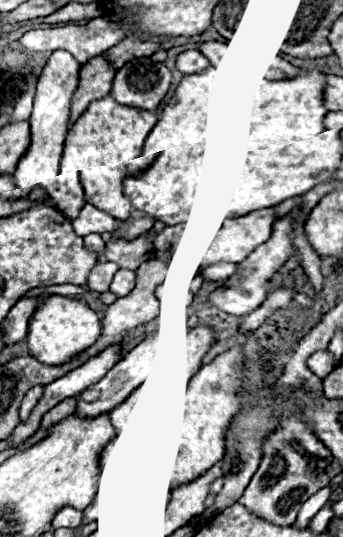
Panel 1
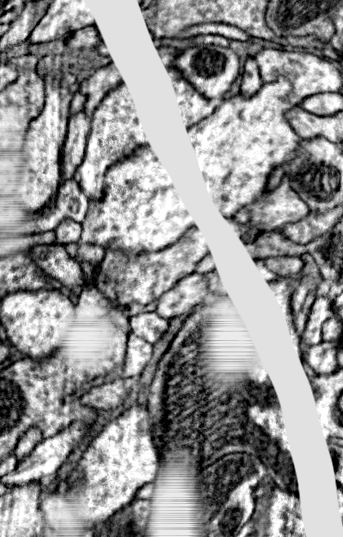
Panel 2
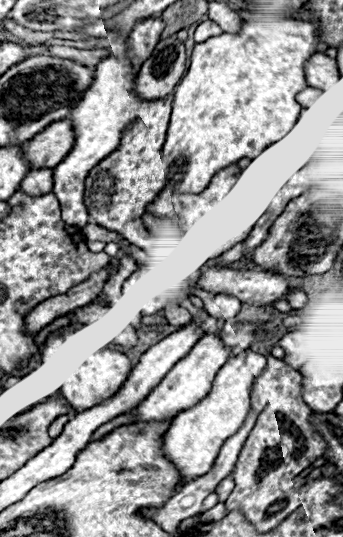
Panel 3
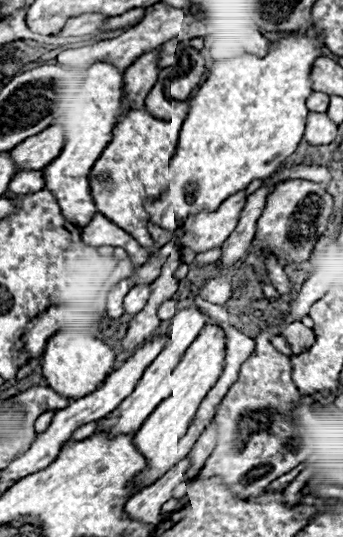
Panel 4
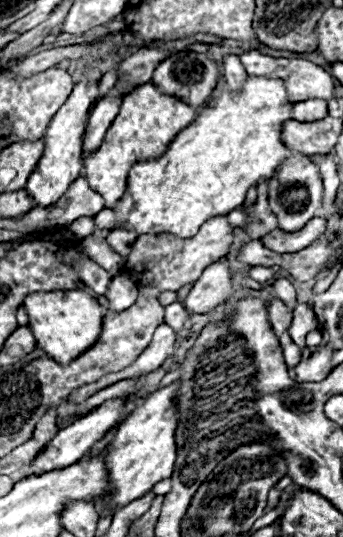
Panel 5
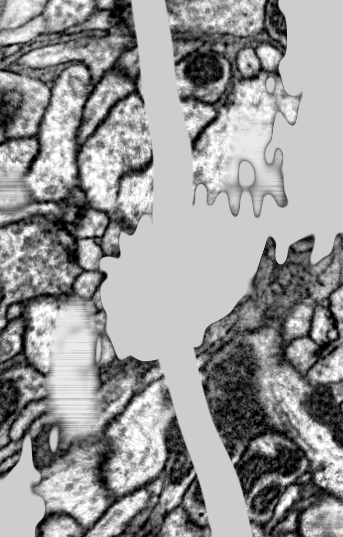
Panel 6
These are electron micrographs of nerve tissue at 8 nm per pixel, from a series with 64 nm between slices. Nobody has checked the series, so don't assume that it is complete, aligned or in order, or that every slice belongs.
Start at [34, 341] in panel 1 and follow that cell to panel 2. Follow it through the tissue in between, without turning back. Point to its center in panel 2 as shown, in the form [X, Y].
[39, 323]

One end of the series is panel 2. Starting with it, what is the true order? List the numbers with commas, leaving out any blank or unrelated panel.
2, 5, 6, 1, 4, 3

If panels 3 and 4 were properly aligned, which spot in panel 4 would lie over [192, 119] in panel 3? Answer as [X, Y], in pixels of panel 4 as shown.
[209, 136]

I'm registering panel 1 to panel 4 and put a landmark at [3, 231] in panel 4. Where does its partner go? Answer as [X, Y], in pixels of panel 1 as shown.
[2, 226]

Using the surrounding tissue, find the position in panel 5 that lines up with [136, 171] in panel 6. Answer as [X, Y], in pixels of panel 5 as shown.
[146, 170]

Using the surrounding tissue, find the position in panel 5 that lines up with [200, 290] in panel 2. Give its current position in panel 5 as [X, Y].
[218, 284]

